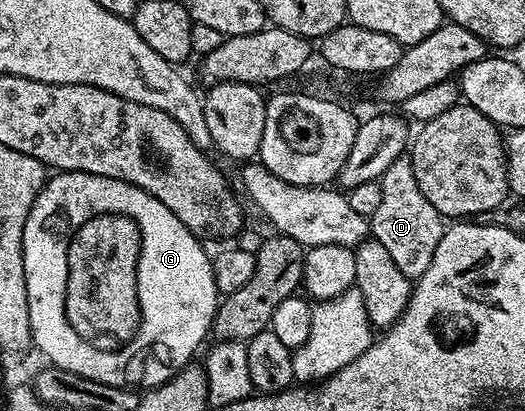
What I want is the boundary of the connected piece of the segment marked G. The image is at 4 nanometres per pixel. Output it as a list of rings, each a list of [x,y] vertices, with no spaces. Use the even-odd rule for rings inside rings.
[[[58,172],[58,173],[55,173],[55,174],[54,174],[54,175],[53,175],[53,177],[51,177],[51,178],[50,178],[50,179],[49,179],[49,181],[47,181],[47,183],[46,183],[46,185],[45,185],[45,186],[43,186],[43,188],[42,188],[42,191],[40,191],[40,192],[39,192],[39,194],[38,194],[38,195],[37,195],[37,196],[36,196],[36,200],[35,200],[35,201],[34,201],[34,203],[33,203],[33,204],[32,204],[32,208],[31,208],[31,209],[30,209],[30,211],[29,211],[29,212],[28,212],[28,220],[27,220],[27,221],[26,221],[26,223],[25,223],[25,224],[24,224],[24,240],[23,240],[23,241],[22,241],[22,259],[23,259],[23,260],[24,260],[24,280],[25,280],[25,281],[26,281],[26,291],[27,291],[27,292],[28,292],[28,320],[29,320],[29,321],[30,321],[30,337],[31,337],[31,339],[32,339],[32,346],[33,346],[33,349],[35,349],[35,348],[36,348],[36,349],[38,349],[38,350],[39,350],[39,352],[40,352],[40,353],[42,353],[42,354],[43,354],[43,356],[44,356],[44,357],[46,357],[46,358],[47,358],[47,360],[48,360],[48,361],[50,361],[50,362],[47,362],[47,363],[50,363],[50,364],[53,364],[53,365],[54,365],[54,366],[55,366],[55,367],[57,367],[57,369],[59,369],[59,370],[67,370],[67,371],[68,371],[68,372],[76,372],[76,376],[84,376],[84,377],[85,377],[85,378],[87,378],[87,379],[88,379],[88,380],[96,380],[96,381],[97,381],[97,382],[99,382],[99,383],[100,383],[100,384],[112,384],[112,385],[113,385],[113,386],[124,386],[124,387],[127,387],[127,388],[139,388],[139,387],[138,387],[138,386],[142,386],[142,387],[141,387],[141,388],[151,388],[151,387],[156,387],[156,386],[160,386],[160,385],[163,385],[163,384],[164,384],[164,383],[165,383],[165,382],[167,382],[167,381],[169,381],[169,379],[170,379],[170,378],[171,378],[171,377],[173,377],[173,375],[174,375],[174,374],[176,374],[176,373],[179,373],[179,372],[180,372],[180,371],[181,371],[181,370],[182,370],[182,369],[184,369],[184,368],[185,368],[185,367],[186,367],[186,366],[188,366],[188,365],[191,365],[191,362],[192,362],[192,359],[193,359],[193,358],[190,358],[190,357],[192,357],[192,356],[193,356],[193,354],[194,354],[194,349],[196,349],[196,348],[197,348],[197,346],[198,346],[198,345],[200,345],[200,344],[201,344],[201,342],[202,342],[202,341],[204,341],[204,340],[205,340],[205,338],[208,338],[208,335],[209,335],[209,334],[210,334],[210,325],[212,325],[212,323],[213,323],[213,322],[214,322],[214,314],[215,314],[215,312],[216,312],[216,311],[217,311],[217,310],[218,310],[218,303],[219,303],[219,301],[220,301],[220,295],[219,295],[219,293],[218,293],[218,289],[217,289],[217,288],[216,288],[216,280],[215,280],[215,279],[214,279],[214,263],[213,263],[213,261],[212,261],[212,258],[211,258],[211,255],[210,255],[210,254],[209,254],[209,253],[208,253],[208,254],[207,254],[207,255],[206,255],[206,250],[205,250],[205,248],[204,248],[204,247],[202,247],[202,246],[201,246],[201,244],[202,244],[202,245],[203,245],[203,243],[202,243],[202,242],[201,242],[201,241],[200,241],[200,238],[199,238],[199,235],[196,235],[196,234],[193,234],[193,233],[192,233],[192,231],[191,231],[191,230],[189,230],[189,229],[188,229],[188,228],[184,228],[184,224],[180,224],[180,220],[176,220],[176,216],[172,216],[172,212],[168,212],[168,208],[164,208],[164,204],[160,204],[160,200],[156,200],[156,196],[152,196],[152,195],[151,195],[151,194],[149,194],[149,193],[148,193],[148,192],[144,192],[144,191],[143,191],[143,190],[141,190],[141,188],[140,188],[140,187],[138,187],[138,186],[133,186],[133,184],[132,184],[132,183],[130,183],[130,182],[125,182],[125,181],[124,181],[124,180],[120,180],[120,179],[119,179],[119,178],[105,178],[105,177],[104,177],[104,176],[96,176],[96,175],[95,175],[95,174],[75,174],[75,173],[73,173],[73,172]]]

